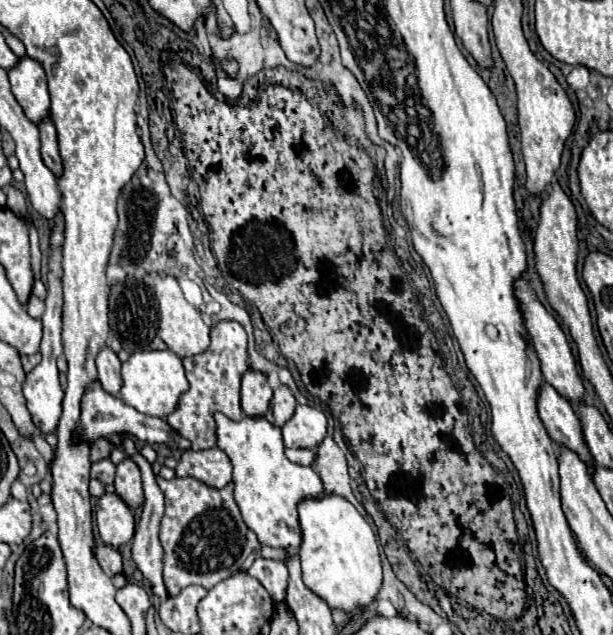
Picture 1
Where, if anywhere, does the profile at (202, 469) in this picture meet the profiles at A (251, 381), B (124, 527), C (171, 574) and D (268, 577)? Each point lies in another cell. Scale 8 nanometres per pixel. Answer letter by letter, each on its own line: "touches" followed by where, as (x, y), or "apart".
A: apart
B: apart
C: touches (203, 481)
D: apart

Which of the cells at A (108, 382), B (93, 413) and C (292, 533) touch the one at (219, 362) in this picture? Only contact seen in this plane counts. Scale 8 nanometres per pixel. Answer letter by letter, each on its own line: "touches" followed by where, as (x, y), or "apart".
A: apart
B: touches (179, 434)
C: touches (216, 424)

